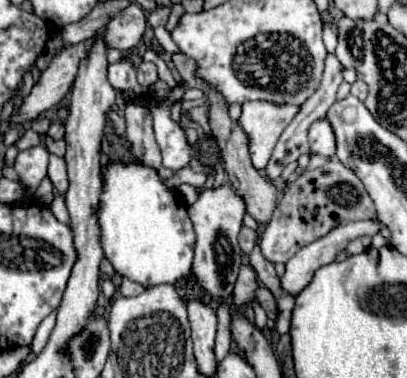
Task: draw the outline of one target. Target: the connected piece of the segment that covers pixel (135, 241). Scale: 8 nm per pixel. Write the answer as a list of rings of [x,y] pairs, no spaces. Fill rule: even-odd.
[[[110,163],[100,199],[102,247],[114,269],[130,281],[150,285],[176,283],[190,273],[194,255],[194,229],[178,193],[164,187],[158,171],[142,163]]]

